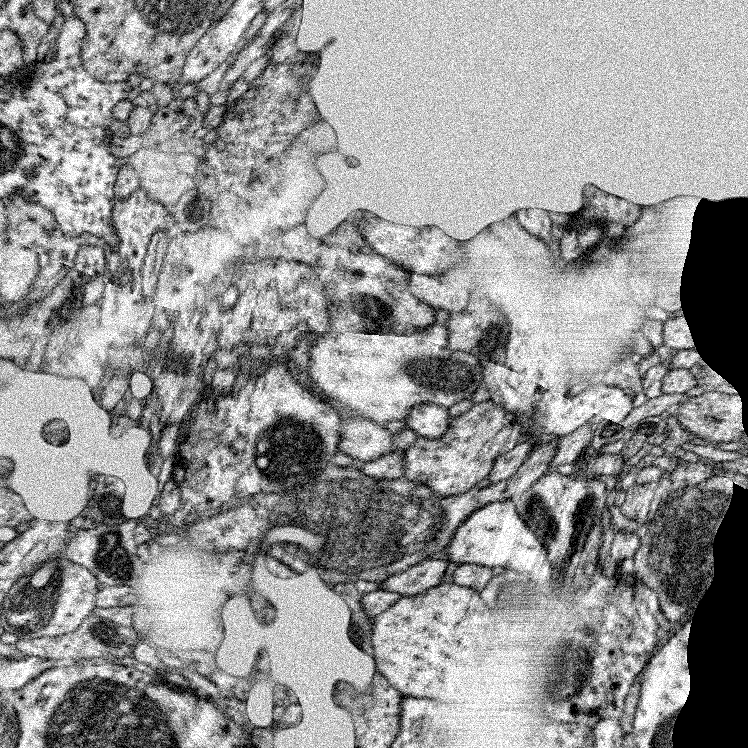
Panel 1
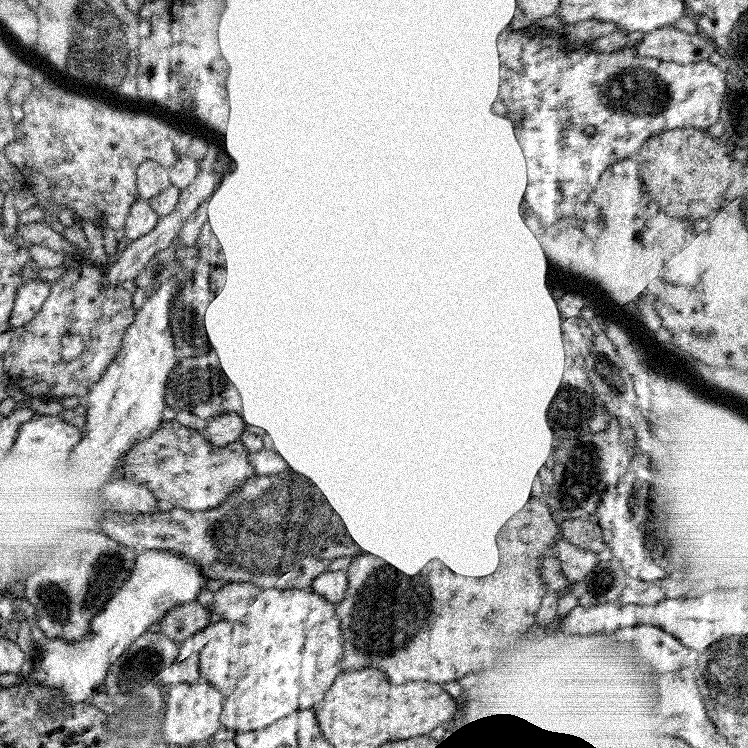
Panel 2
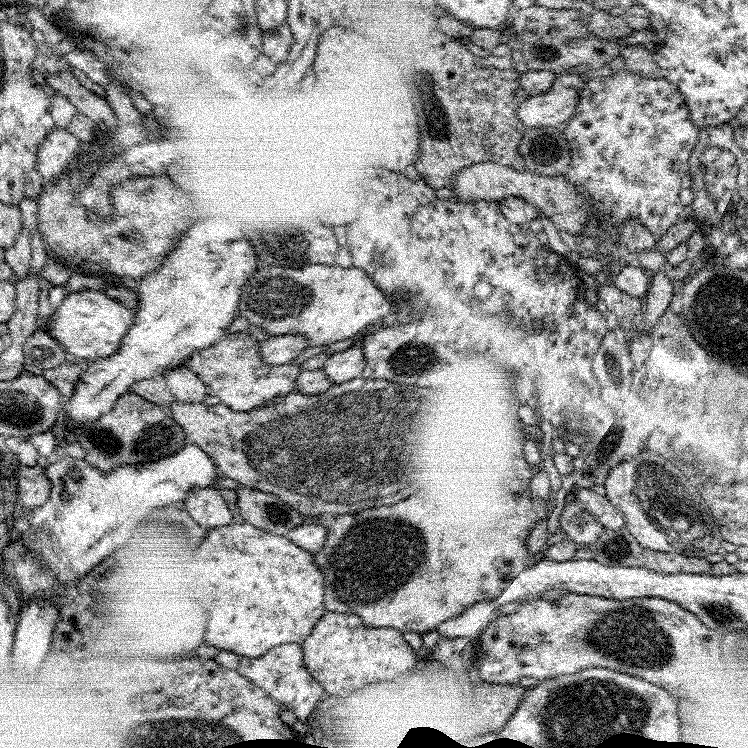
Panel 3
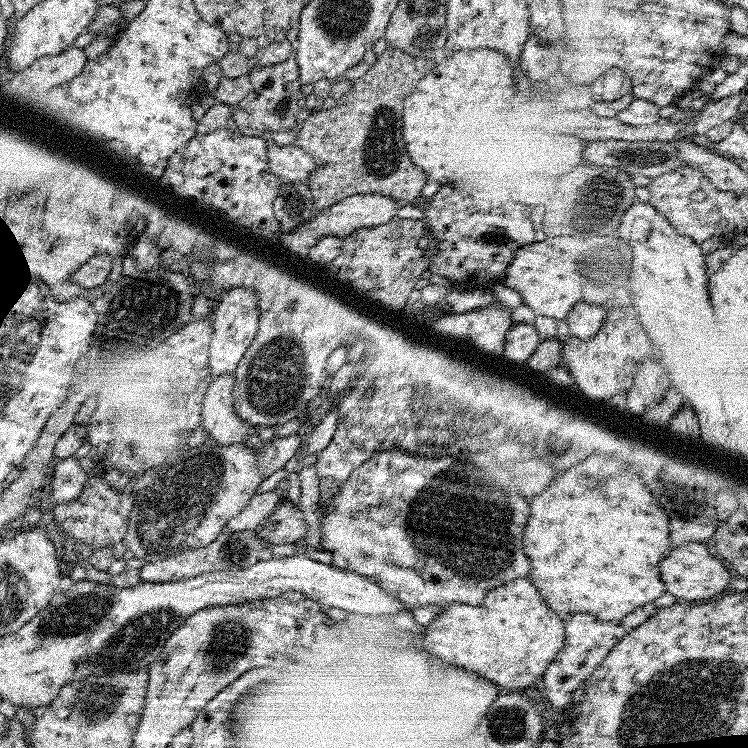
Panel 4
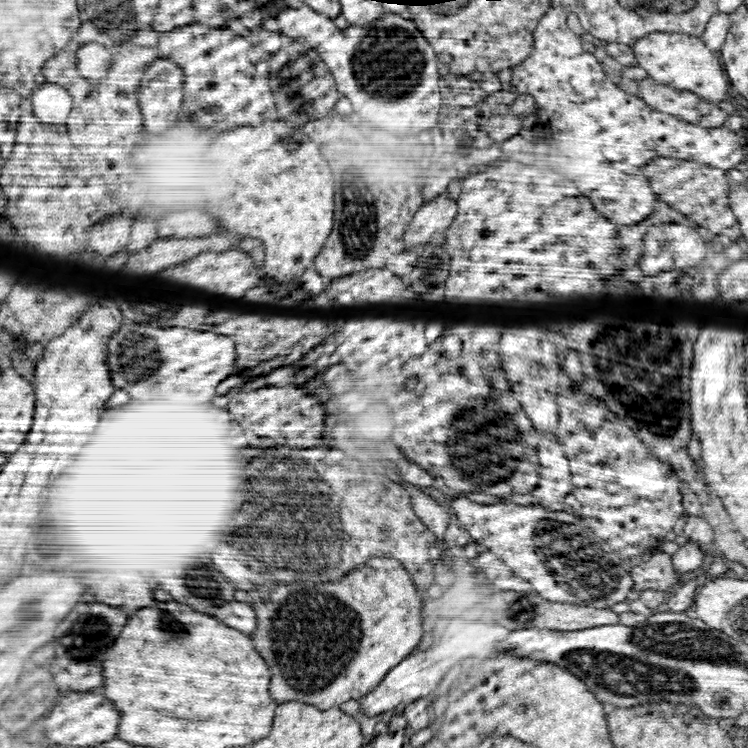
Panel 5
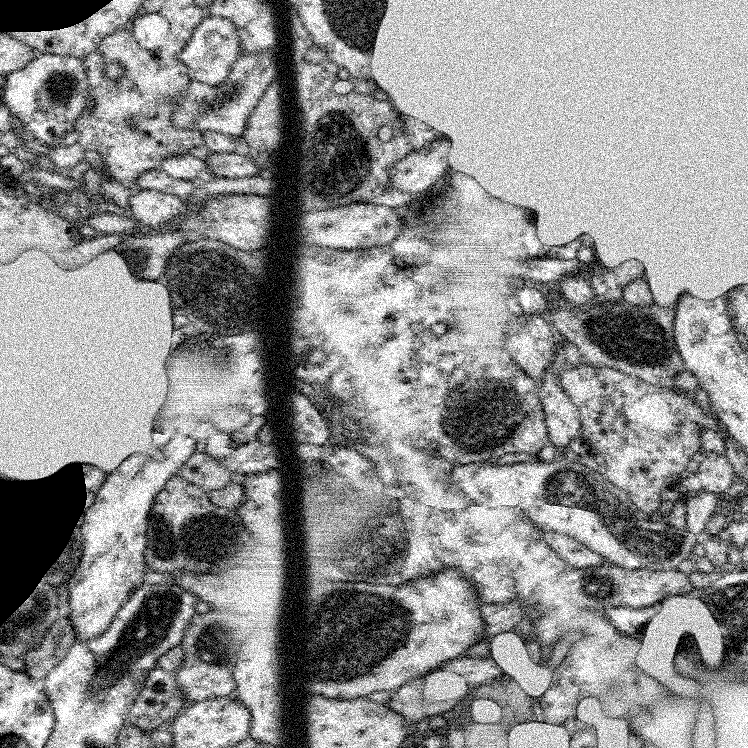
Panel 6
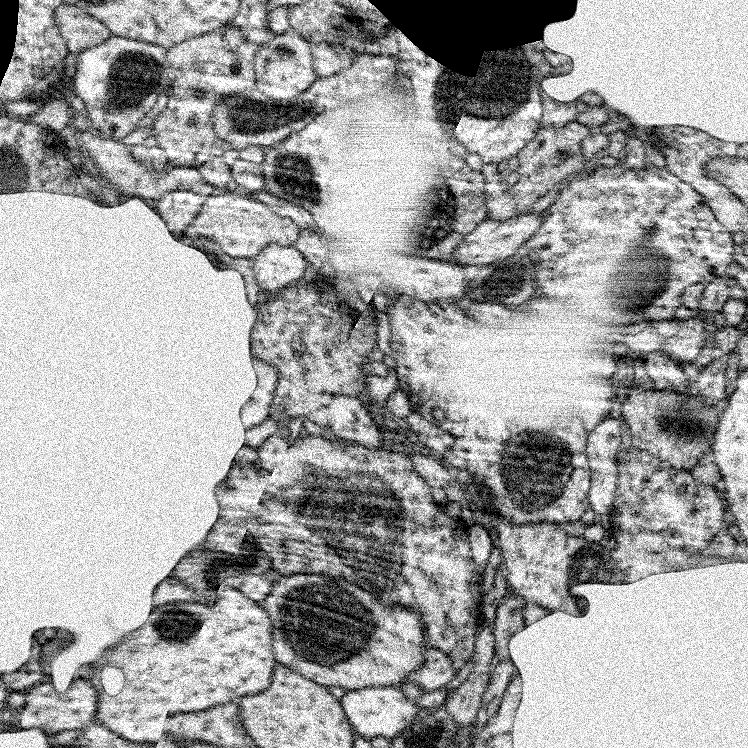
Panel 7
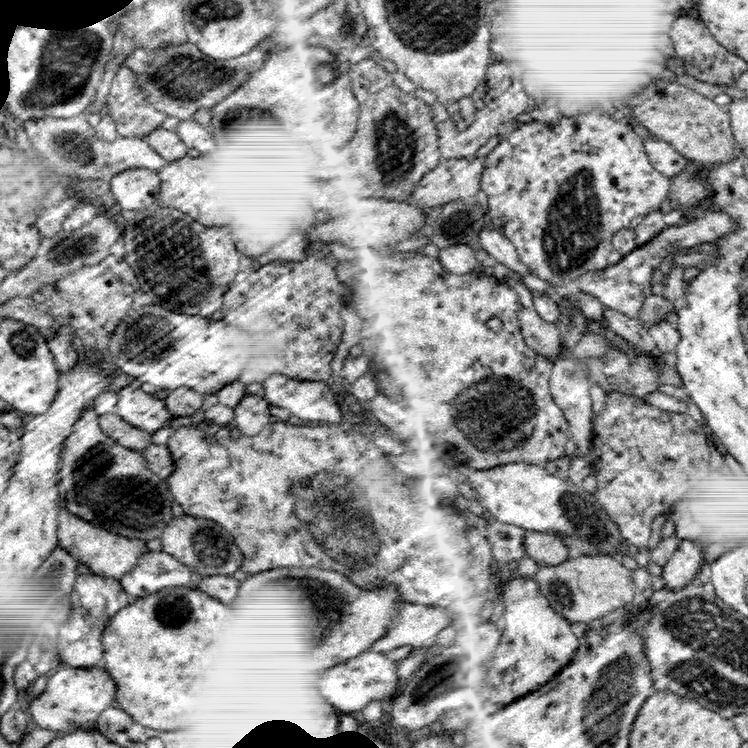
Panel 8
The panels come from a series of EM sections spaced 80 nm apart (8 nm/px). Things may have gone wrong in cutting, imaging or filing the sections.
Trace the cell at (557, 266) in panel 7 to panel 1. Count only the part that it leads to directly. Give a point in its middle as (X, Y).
(135, 220)

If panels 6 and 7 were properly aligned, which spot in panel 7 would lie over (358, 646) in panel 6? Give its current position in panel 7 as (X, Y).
(339, 642)

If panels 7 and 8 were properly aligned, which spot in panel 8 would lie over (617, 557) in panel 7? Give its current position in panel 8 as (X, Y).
(606, 494)

